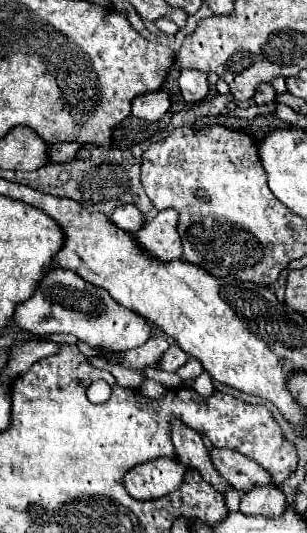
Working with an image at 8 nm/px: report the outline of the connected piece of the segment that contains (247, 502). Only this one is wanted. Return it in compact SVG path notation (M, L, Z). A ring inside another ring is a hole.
M255 487L241 495L241 513L245 515L281 515L285 509L287 501L279 487Z

